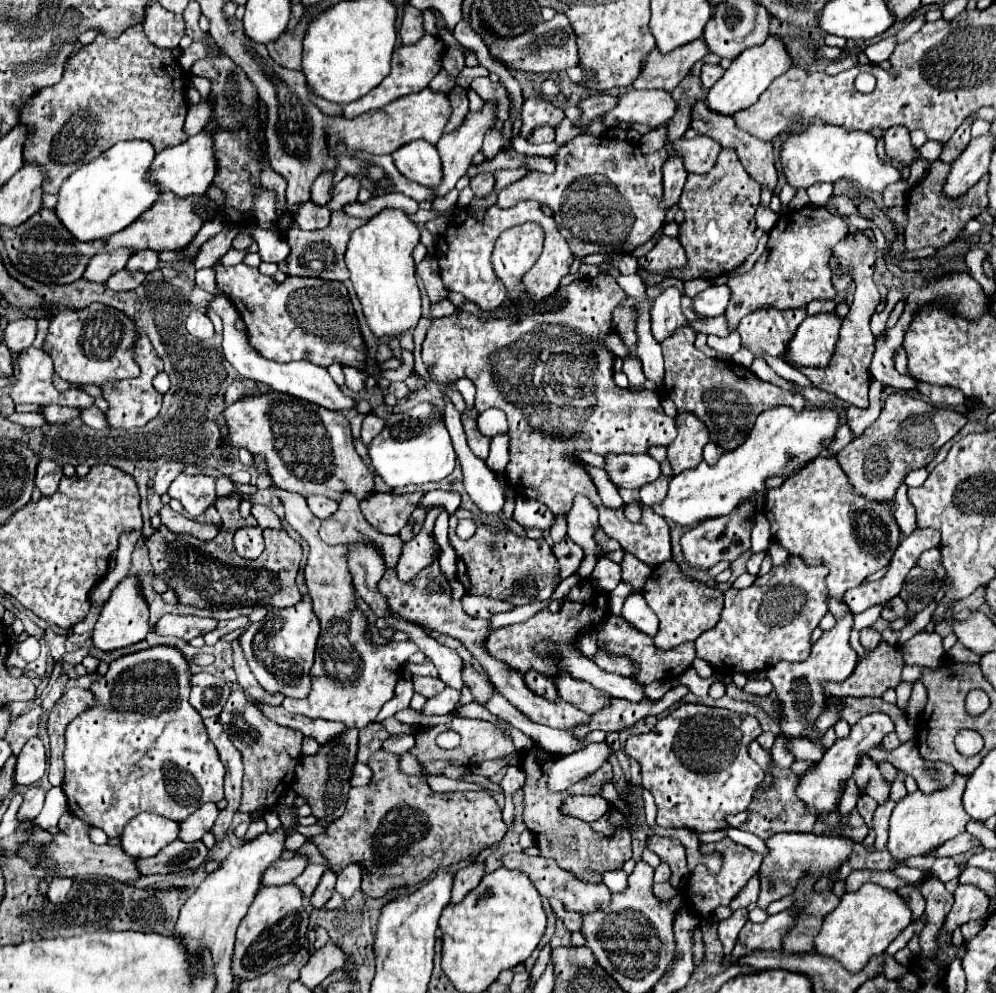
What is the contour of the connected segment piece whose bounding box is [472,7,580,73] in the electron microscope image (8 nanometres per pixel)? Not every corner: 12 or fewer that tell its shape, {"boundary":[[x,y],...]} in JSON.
{"boundary":[[566,15],[530,33],[496,39],[472,25],[492,57],[512,69],[546,73],[580,65]]}

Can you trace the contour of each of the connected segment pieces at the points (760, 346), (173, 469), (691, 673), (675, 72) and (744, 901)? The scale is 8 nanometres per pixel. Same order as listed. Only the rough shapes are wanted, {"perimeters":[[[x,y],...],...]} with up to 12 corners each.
{"perimeters":[[[804,309],[754,311],[738,331],[754,355],[784,355]],[[164,463],[154,477],[154,491],[164,495],[184,473],[186,463]],[[690,667],[682,677],[694,695],[704,697],[708,687],[716,681],[716,676],[700,679]],[[702,37],[646,57],[634,89],[672,89],[710,51]],[[758,873],[731,901],[732,911],[756,903],[760,891]]]}

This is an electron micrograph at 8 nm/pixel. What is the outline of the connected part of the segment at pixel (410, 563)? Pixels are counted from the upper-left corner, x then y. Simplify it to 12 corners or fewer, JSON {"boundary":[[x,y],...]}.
{"boundary":[[428,511],[420,533],[404,545],[396,565],[402,581],[418,571],[440,551],[432,533],[442,511]]}

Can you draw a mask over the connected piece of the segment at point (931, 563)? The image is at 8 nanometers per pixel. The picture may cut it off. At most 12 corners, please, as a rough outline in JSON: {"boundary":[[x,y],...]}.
{"boundary":[[930,549],[920,555],[918,565],[932,571],[944,583],[940,551]]}

